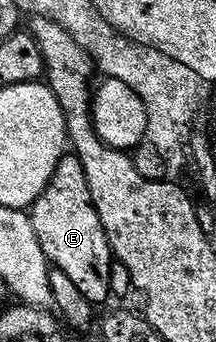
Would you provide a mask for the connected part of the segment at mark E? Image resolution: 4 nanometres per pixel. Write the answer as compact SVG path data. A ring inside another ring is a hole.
M64 154L58 159L52 178L48 178L44 190L40 190L28 211L32 230L36 230L40 250L44 250L47 261L64 270L91 304L101 305L101 300L111 295L112 253L104 226L100 226L100 214L92 202L92 194L88 194L88 178L84 178L84 166L80 166L78 156Z

